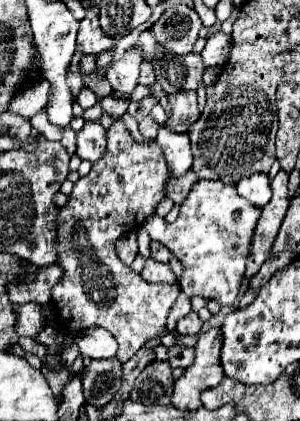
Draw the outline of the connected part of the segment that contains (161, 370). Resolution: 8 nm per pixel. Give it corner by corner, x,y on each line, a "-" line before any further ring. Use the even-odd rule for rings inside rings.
154,361
138,375
130,399
142,405
170,405
172,393
174,377
170,363

